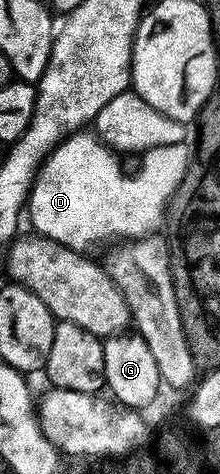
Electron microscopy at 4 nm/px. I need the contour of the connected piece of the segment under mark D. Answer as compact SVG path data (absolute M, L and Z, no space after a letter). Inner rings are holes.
M79 130L67 136L38 169L38 178L30 190L28 220L30 216L33 231L75 250L86 250L93 240L105 236L141 238L153 233L154 227L163 223L170 195L162 194L160 198L160 188L146 186L146 171L141 167L132 176L125 176L117 159L89 131Z

